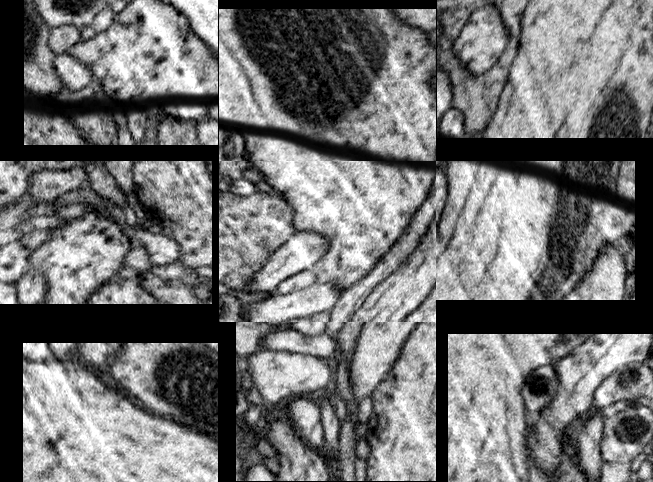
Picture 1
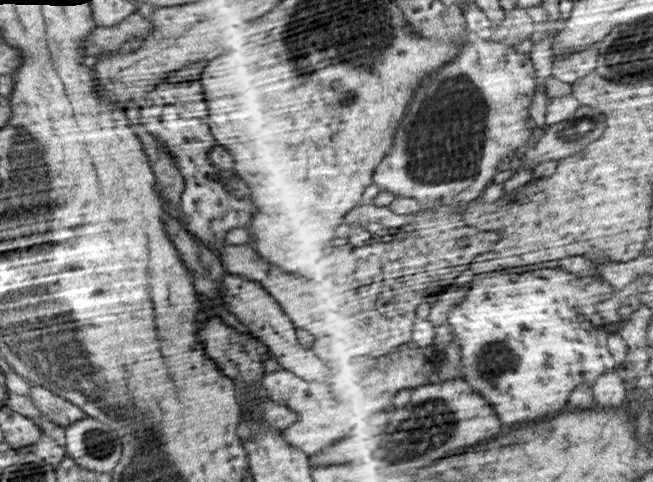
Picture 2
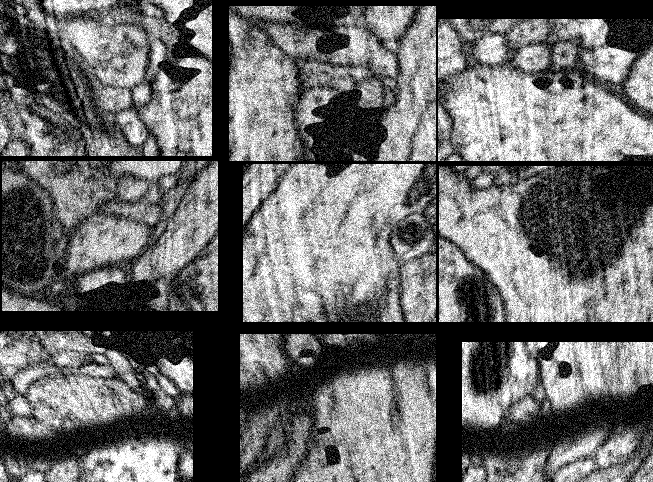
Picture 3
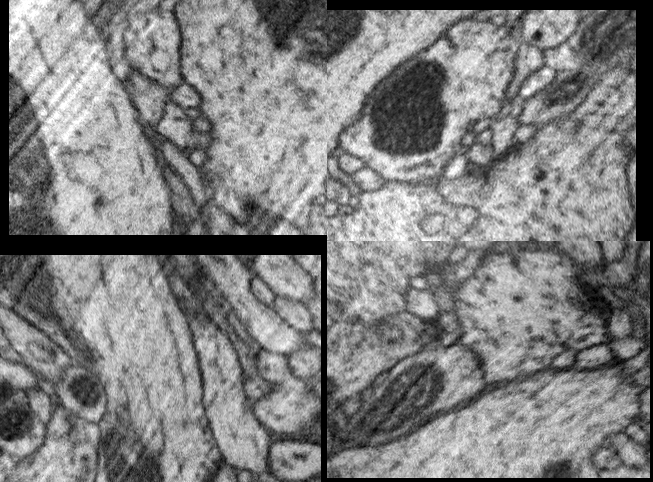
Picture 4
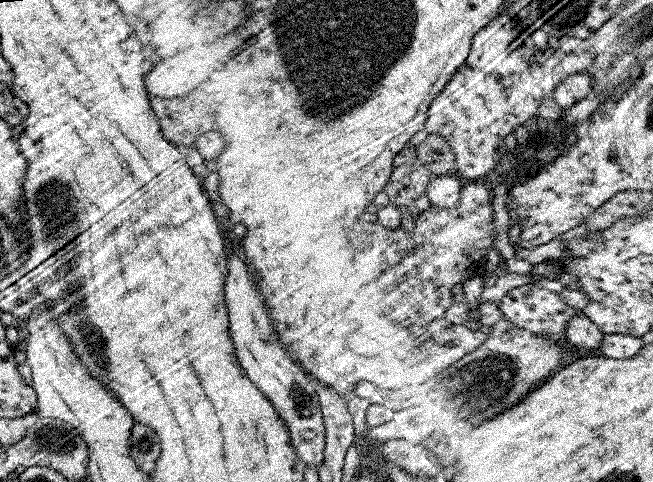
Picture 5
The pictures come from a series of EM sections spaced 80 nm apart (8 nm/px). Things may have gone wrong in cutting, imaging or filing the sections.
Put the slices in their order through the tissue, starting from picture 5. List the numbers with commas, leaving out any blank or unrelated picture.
5, 1, 3, 4, 2

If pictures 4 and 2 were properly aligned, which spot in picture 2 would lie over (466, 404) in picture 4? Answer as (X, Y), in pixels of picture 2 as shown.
(492, 440)

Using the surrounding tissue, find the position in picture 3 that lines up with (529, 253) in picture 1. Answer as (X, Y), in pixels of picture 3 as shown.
(413, 477)

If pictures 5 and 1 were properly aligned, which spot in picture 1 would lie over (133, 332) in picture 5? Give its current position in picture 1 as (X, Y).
(525, 230)

